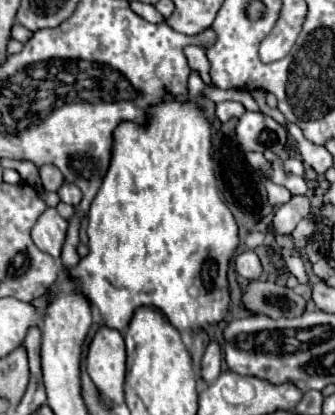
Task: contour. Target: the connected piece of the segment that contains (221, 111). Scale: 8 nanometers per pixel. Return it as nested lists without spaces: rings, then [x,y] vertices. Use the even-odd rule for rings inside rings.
[[[222,101],[222,103],[216,103],[216,117],[220,121],[228,121],[230,117],[240,117],[246,109],[236,103],[236,101]]]

